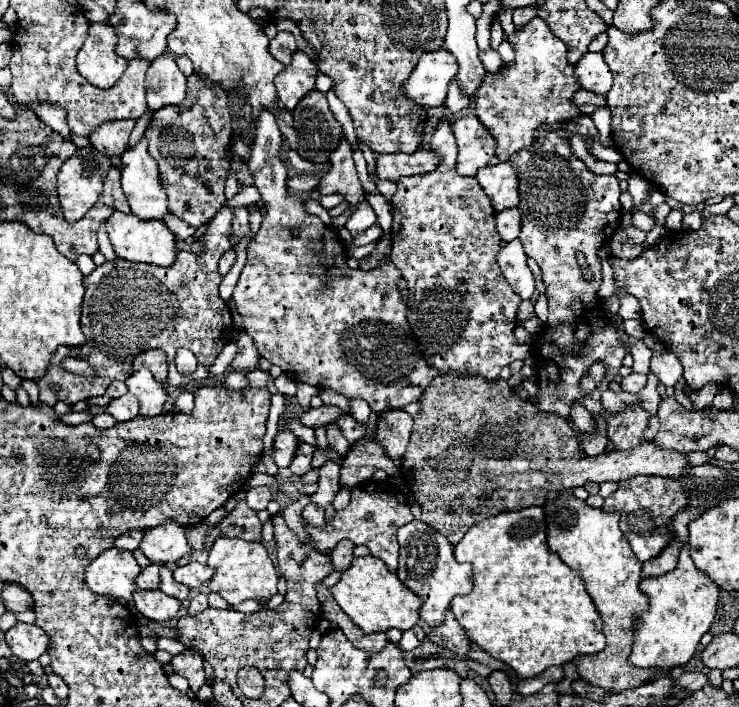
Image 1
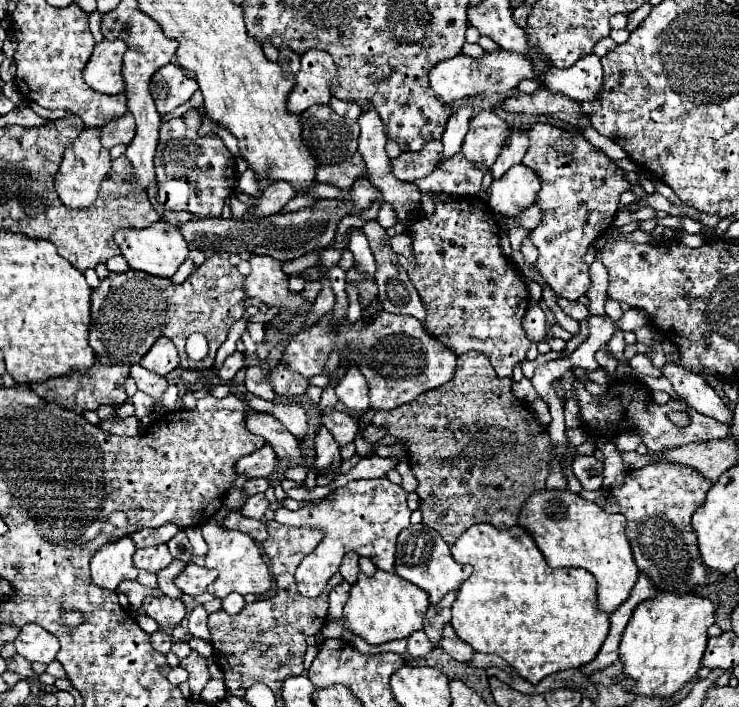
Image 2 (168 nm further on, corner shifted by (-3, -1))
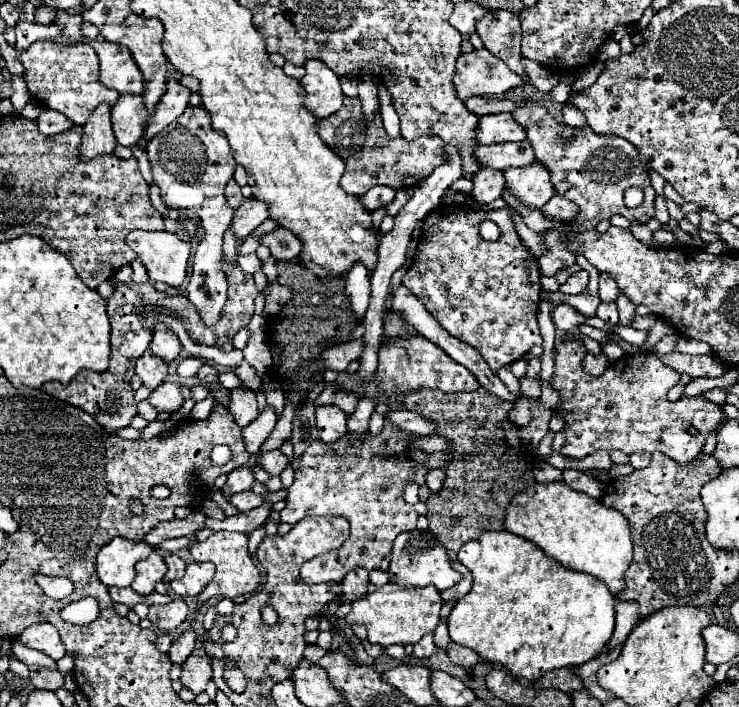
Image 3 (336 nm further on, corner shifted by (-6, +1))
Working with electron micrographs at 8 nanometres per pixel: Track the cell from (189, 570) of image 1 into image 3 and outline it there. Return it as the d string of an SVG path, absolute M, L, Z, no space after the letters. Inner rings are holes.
M190 563L186 567L186 575L180 579L174 579L170 583L170 589L176 595L198 595L208 581L214 577L214 565L212 563Z

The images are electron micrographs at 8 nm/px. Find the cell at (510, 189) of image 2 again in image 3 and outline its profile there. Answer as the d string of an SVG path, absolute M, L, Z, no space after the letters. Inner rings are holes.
M540 163L506 169L504 177L508 191L512 191L522 203L530 207L542 207L556 195L550 181L550 173Z

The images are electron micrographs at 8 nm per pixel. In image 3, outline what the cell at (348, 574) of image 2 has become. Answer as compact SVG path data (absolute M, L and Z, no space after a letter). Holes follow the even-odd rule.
M362 567L352 569L342 581L342 597L344 597L344 601L352 603L354 599L362 599L362 595L366 595L368 583L370 583L370 577L368 577L366 569L362 569Z

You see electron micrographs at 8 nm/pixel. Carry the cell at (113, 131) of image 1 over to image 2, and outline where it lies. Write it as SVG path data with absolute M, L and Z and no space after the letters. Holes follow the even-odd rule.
M131 113L111 121L111 125L101 127L101 143L105 149L111 149L119 143L129 145L131 137L135 137L135 119L131 117Z

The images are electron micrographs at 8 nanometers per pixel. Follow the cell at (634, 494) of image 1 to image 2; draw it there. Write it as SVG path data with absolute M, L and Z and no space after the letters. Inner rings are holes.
M651 463L629 471L625 483L607 493L605 511L621 513L627 519L627 537L633 549L635 563L641 573L649 575L659 591L695 591L697 585L707 585L723 579L721 573L707 571L697 551L697 537L691 527L691 515L703 507L711 481L691 467L673 463Z

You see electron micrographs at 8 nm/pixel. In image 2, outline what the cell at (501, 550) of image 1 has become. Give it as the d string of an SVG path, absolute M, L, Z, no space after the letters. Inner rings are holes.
M477 523L473 527L469 527L459 539L457 543L451 547L451 553L455 557L455 561L459 563L469 563L473 567L473 573L467 581L463 581L463 585L459 587L457 591L457 599L451 607L453 611L453 619L451 619L451 625L455 629L455 633L467 641L475 651L479 653L495 653L499 655L501 659L505 659L523 679L527 679L529 683L539 683L543 677L551 675L551 673L557 673L557 671L563 671L563 669L575 669L575 667L581 667L589 661L593 661L603 645L603 641L607 639L607 633L609 633L609 617L603 615L599 609L597 609L597 581L595 577L585 571L585 569L579 569L579 567L561 567L561 569L551 569L543 557L543 553L539 551L537 543L533 541L533 537L529 535L527 529L523 529L521 525L515 525L515 527L509 527L509 529L499 529L491 523Z

